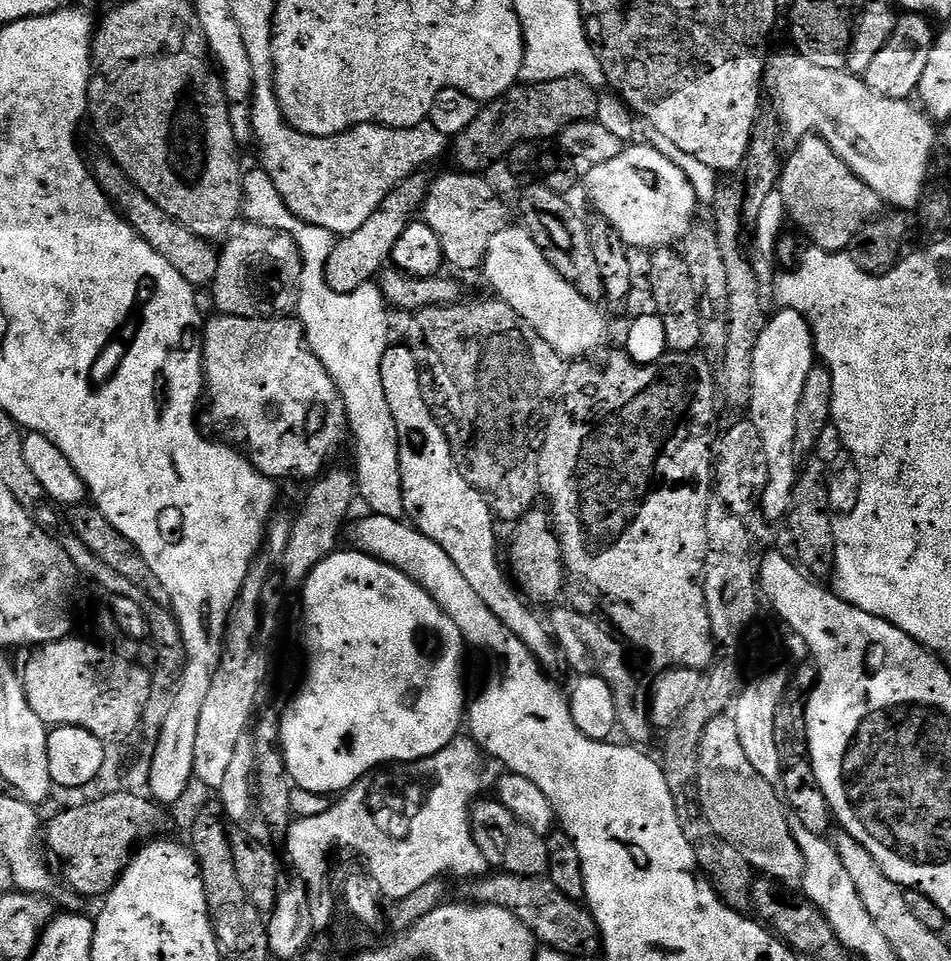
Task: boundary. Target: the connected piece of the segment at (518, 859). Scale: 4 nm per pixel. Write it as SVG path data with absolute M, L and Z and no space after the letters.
M477 799L472 806L472 833L478 850L482 850L482 858L486 858L486 862L493 869L502 872L518 874L519 876L544 876L548 871L547 839L534 834L534 830L530 830L530 826L522 826L522 822L518 822L518 818L514 818L514 814L510 814L510 810L506 810L506 806L502 806L499 799L484 799Z

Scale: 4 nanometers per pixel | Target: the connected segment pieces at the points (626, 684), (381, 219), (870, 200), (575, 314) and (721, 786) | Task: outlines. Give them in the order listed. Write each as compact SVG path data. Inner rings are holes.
M553 607L549 611L553 612L546 616L546 623L552 639L556 641L556 647L560 649L563 663L569 664L574 670L573 673L581 676L597 676L605 680L616 691L616 702L620 709L616 719L619 731L625 732L629 736L627 739L633 745L648 746L644 744L651 742L654 729L649 709L640 708L640 696L636 693L636 680L632 677L632 668L628 665L627 654L624 653L625 645L603 623L600 625L598 621L591 620L590 617L583 616L582 613L575 612L572 608L560 607Z
M424 174L406 177L396 185L393 192L386 194L386 198L378 206L378 210L374 210L374 214L370 214L370 218L366 222L362 222L362 226L358 226L358 230L337 239L334 250L326 262L326 286L330 286L330 290L334 290L338 294L350 294L362 286L373 283L379 277L392 259L394 242L398 242L398 238L402 238L406 226L410 226L412 221L421 215L424 200L428 196L429 183L429 177L424 177Z
M807 135L799 137L796 149L792 152L792 157L785 159L780 173L779 194L784 199L786 216L789 221L792 220L812 239L811 243L817 248L827 252L844 252L851 249L853 240L863 228L876 219L882 212L882 201L878 194L862 182L846 166L842 160L820 136Z
M523 227L501 228L498 235L492 237L488 253L482 265L482 273L488 279L495 295L505 304L509 304L532 327L538 330L546 342L559 356L565 358L588 358L604 344L604 316L593 301L587 300L542 254L534 238Z
M725 714L714 718L702 734L696 786L700 811L704 819L708 821L708 825L733 850L740 853L741 858L753 870L777 882L792 882L788 880L796 882L801 879L804 873L804 858L794 840L794 834L791 833L789 809L774 785L766 782L766 779L762 778L753 766L750 766L750 761L746 758L745 751L742 750L741 739L738 738L738 726L735 725L731 715Z

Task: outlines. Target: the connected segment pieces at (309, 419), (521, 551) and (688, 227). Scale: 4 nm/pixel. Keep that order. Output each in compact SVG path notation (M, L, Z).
M223 314L213 315L213 320L209 319L204 325L202 333L202 343L204 346L204 383L206 385L206 400L212 403L212 420L216 423L216 428L221 432L223 439L227 443L237 447L255 468L264 476L270 476L277 482L283 482L287 476L301 476L305 482L325 471L326 465L340 452L340 447L344 443L349 443L350 429L348 427L348 415L344 409L344 399L340 397L338 386L334 378L322 366L322 362L317 358L312 349L308 347L308 341L304 339L304 328L299 319L288 316L278 316L271 320L259 320L258 318L238 318L237 316L225 316Z
M533 506L533 508L518 521L515 528L516 537L512 540L512 572L510 568L510 576L514 581L515 587L522 593L523 599L531 602L533 605L555 605L557 601L559 601L556 599L559 598L560 591L564 588L566 569L564 566L564 555L562 554L560 543L556 537L556 529L552 526L551 516L548 515L547 511L545 511L543 507Z
M644 142L625 147L618 158L591 165L587 172L588 196L595 211L618 230L629 248L655 250L676 246L692 231L698 209L694 190L686 174L657 148Z

